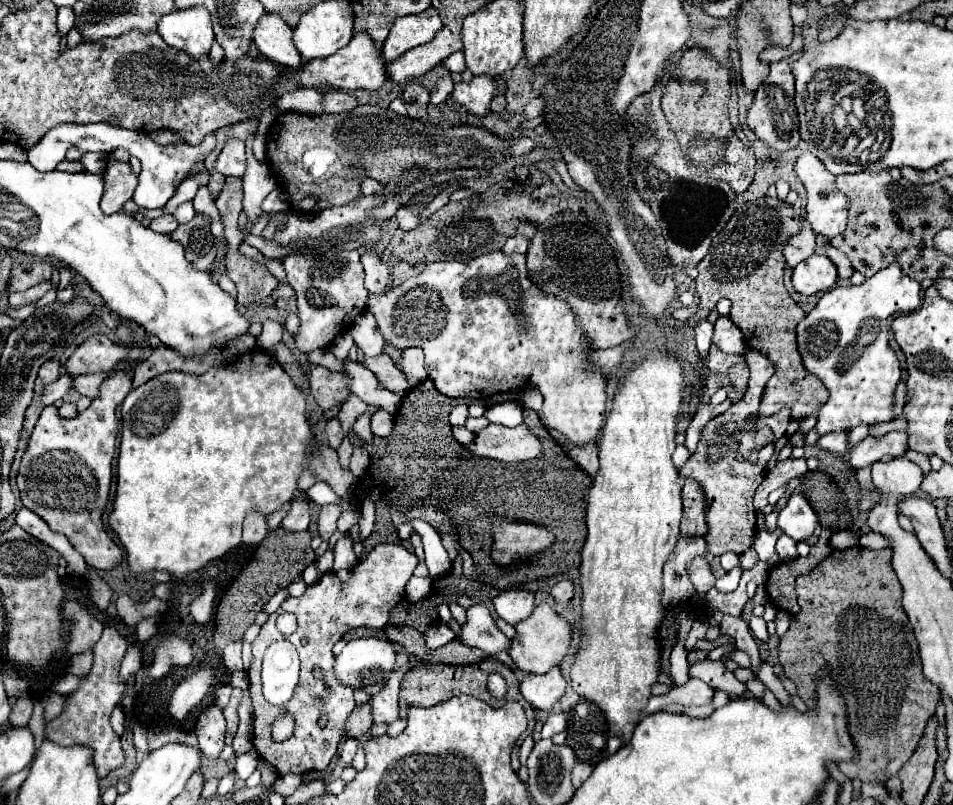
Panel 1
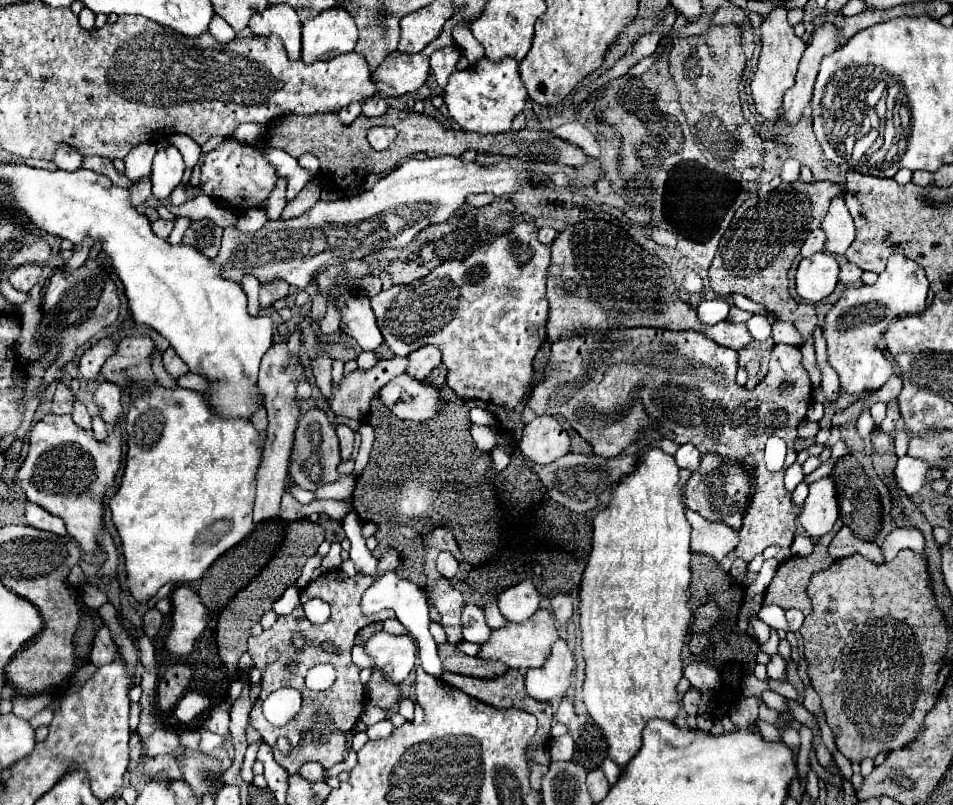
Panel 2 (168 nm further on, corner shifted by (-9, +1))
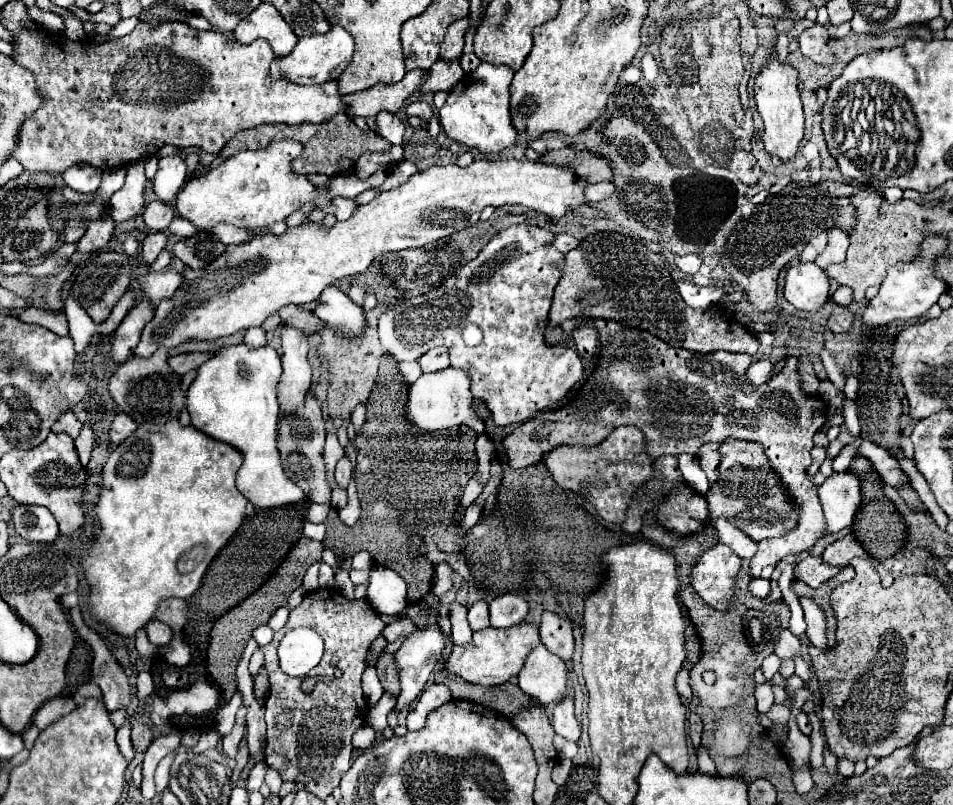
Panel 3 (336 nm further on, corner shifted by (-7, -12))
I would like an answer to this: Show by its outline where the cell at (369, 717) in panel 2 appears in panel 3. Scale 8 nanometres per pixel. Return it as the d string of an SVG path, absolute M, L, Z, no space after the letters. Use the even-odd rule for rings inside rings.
M431 620L429 628L423 628L417 636L403 642L403 646L395 652L401 688L395 705L398 710L411 704L423 692L429 674L441 660L443 644L445 636L441 634L437 622Z

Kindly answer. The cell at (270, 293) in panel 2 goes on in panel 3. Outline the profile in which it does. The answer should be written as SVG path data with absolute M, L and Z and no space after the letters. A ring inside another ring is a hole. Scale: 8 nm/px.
M283 306L279 312L279 318L285 326L293 326L293 328L299 328L299 330L305 330L309 334L313 332L319 332L325 328L325 324L315 318L313 312L305 312L305 310L299 310L297 306Z

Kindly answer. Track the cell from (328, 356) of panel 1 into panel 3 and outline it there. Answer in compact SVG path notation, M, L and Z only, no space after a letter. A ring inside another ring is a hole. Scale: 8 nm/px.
M431 348L421 360L419 360L421 372L429 374L429 372L439 372L443 368L449 368L449 360L447 360L447 348Z

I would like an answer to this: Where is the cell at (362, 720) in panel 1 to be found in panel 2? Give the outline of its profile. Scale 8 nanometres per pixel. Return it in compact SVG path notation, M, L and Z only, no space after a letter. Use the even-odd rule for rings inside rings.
M373 669L373 675L367 683L367 699L371 705L377 705L381 709L389 709L399 701L401 695L401 685L393 683L383 671Z

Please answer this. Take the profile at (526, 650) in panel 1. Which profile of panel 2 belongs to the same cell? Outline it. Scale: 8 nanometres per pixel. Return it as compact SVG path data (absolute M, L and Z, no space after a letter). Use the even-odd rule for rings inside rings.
M537 609L533 619L527 619L525 623L509 623L505 621L503 627L495 629L493 635L479 645L477 657L489 659L489 661L503 661L511 669L529 669L529 667L541 667L551 651L551 645L557 641L557 629L553 623L553 615L547 609Z

